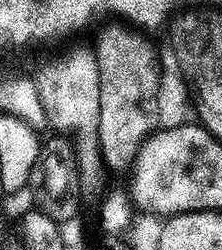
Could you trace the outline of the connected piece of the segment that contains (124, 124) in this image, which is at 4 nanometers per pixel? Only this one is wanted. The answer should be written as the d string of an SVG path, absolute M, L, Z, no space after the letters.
M125 23L109 25L97 37L95 52L99 63L99 123L96 139L100 145L101 157L110 170L125 170L132 164L142 142L158 128L159 119L159 83L163 65L157 62L157 49L148 41L140 28Z

